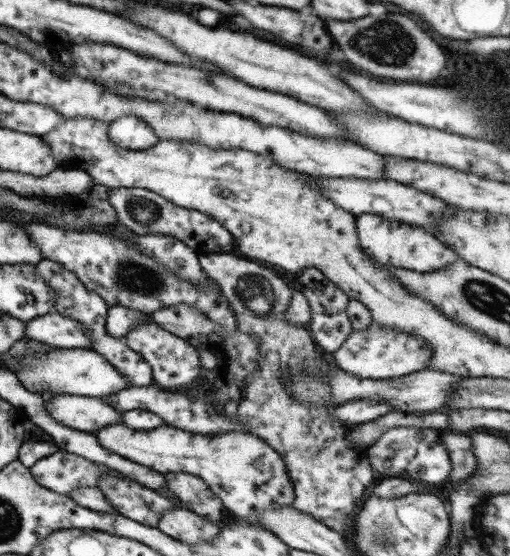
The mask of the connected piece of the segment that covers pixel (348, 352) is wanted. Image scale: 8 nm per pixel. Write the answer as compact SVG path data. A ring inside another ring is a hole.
M374 321L361 330L352 330L343 345L331 353L333 363L346 374L361 379L380 380L398 378L419 370L428 369L429 346L418 337Z

